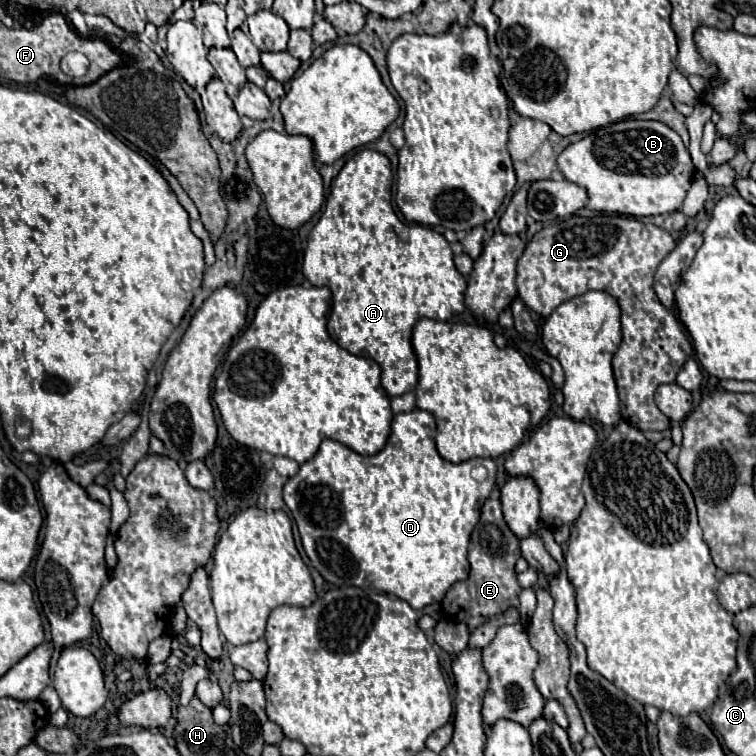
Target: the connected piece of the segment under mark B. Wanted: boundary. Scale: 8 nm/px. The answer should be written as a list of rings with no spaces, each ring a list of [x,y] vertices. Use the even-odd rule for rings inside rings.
[[[639,119],[617,121],[571,143],[559,155],[557,167],[567,181],[587,189],[589,209],[633,217],[677,211],[695,175],[695,165],[681,137],[661,121]]]

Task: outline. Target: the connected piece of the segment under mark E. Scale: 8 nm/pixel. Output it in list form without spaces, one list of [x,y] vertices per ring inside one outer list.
[[[495,489],[493,495],[485,501],[485,505],[481,509],[481,519],[471,533],[469,553],[467,553],[467,559],[471,565],[469,577],[465,581],[455,583],[447,591],[447,595],[441,603],[445,617],[451,621],[463,621],[473,631],[487,617],[503,613],[511,605],[519,605],[517,597],[521,593],[521,587],[519,587],[517,575],[515,575],[515,563],[519,557],[521,557],[519,539],[509,531],[509,527],[505,527],[499,493]]]

